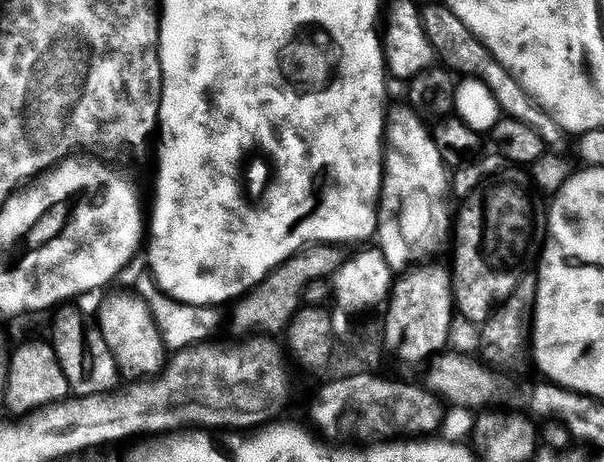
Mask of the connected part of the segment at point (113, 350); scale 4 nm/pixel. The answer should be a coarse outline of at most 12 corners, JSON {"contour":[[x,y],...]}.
{"contour":[[136,296],[98,303],[99,331],[119,374],[149,379],[163,350]]}

